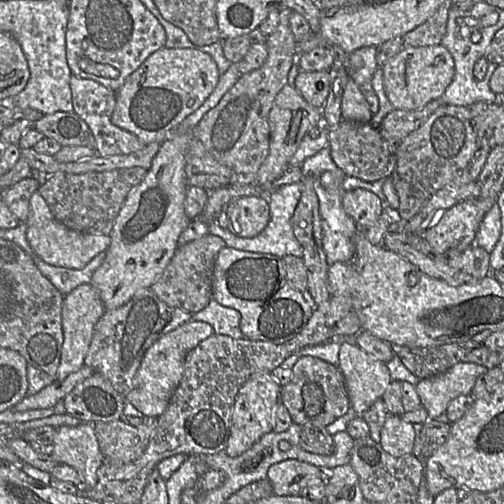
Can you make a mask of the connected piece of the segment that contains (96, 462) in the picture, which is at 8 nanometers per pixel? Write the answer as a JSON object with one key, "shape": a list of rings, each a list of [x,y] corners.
{"shape":[[[82,422],[75,427],[57,428],[51,456],[58,464],[76,469],[83,490],[96,486],[97,471],[104,462],[93,424]]]}

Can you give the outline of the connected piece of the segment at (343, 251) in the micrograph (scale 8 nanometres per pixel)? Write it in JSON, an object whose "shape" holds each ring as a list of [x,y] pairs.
{"shape":[[[329,146],[322,148],[308,157],[300,165],[303,178],[311,176],[313,189],[317,194],[319,215],[313,218],[313,237],[317,246],[323,249],[328,266],[336,262],[349,262],[354,258],[354,239],[358,234],[356,223],[346,214],[342,207],[342,182],[345,173],[335,164]]]}

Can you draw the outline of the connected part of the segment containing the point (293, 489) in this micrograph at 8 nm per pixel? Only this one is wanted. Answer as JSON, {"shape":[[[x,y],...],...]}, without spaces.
{"shape":[[[296,459],[276,463],[267,471],[267,479],[277,496],[304,495],[309,487],[324,484],[326,478],[326,470]]]}

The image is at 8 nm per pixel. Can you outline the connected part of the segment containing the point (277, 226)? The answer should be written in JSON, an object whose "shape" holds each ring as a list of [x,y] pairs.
{"shape":[[[301,181],[297,183],[282,185],[272,190],[267,198],[270,210],[269,222],[265,229],[255,237],[245,238],[238,236],[234,233],[230,233],[229,231],[224,230],[217,223],[208,224],[208,233],[222,238],[226,247],[231,247],[243,251],[272,254],[280,258],[286,255],[301,257],[303,250],[293,233],[291,224],[291,217],[300,197]]]}

